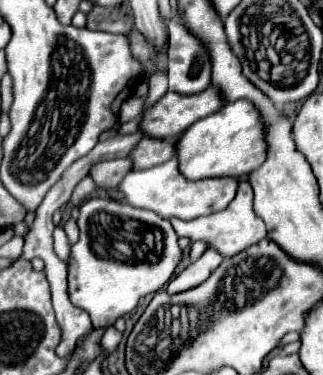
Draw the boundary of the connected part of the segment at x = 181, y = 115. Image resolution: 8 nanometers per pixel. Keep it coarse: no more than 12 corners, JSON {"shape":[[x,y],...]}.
{"shape":[[217,87],[199,95],[167,91],[145,115],[149,137],[177,139],[219,111]]}

